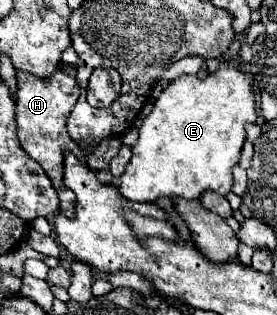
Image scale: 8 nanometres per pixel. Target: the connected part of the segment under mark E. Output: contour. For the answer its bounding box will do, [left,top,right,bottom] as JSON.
[118,62,258,202]

